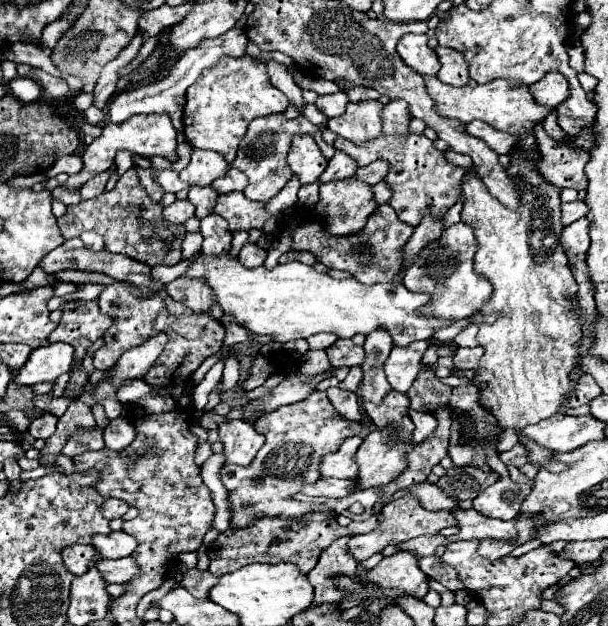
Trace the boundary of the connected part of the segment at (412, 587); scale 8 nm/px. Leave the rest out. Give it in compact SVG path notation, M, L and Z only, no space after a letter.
M398 551L384 557L374 569L368 571L368 577L380 587L400 589L416 599L422 599L430 591L428 577L420 571L418 557L410 551Z

